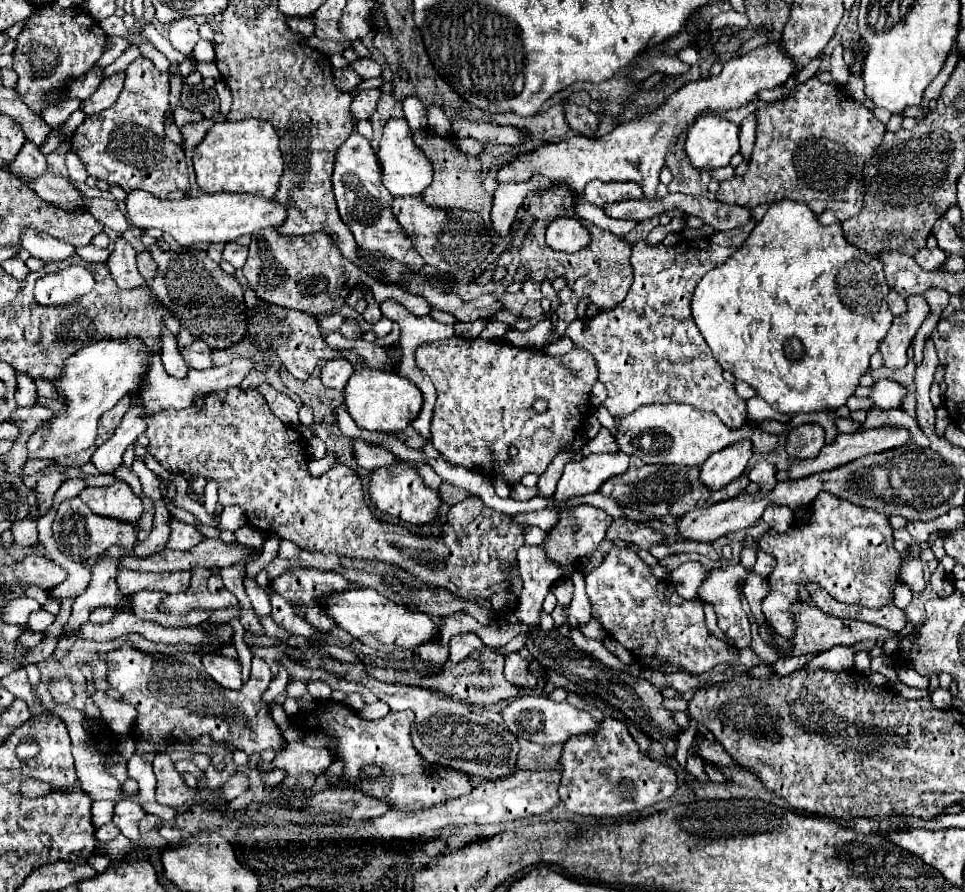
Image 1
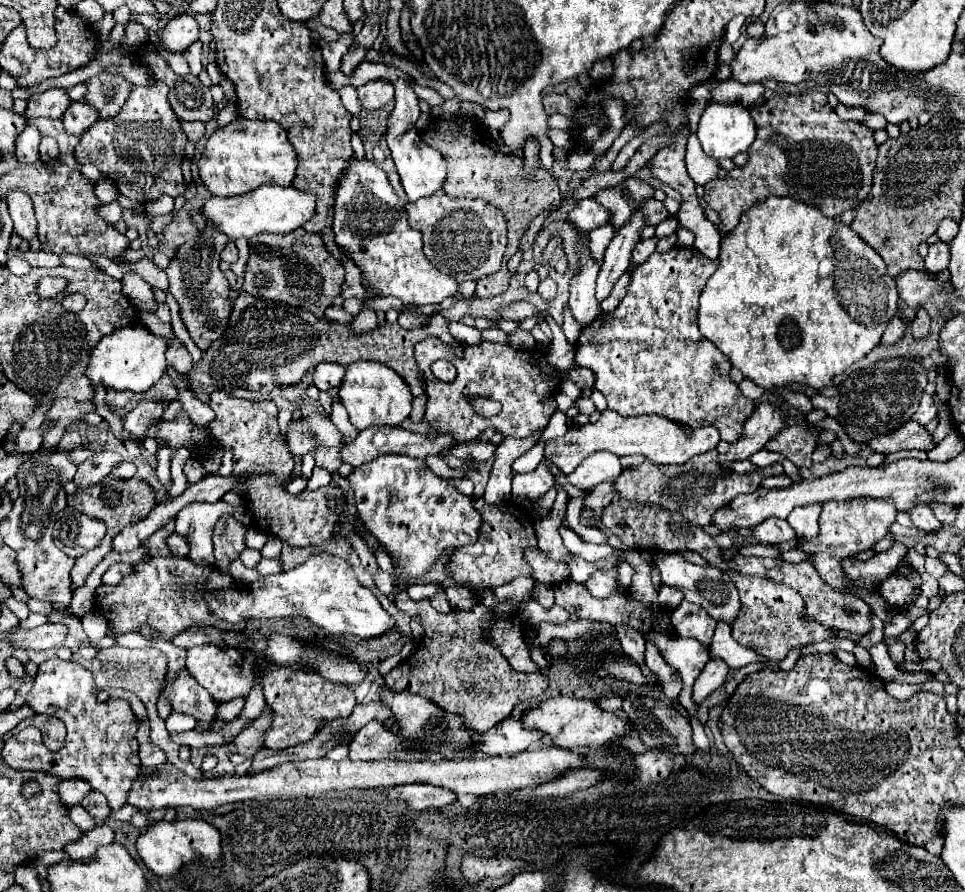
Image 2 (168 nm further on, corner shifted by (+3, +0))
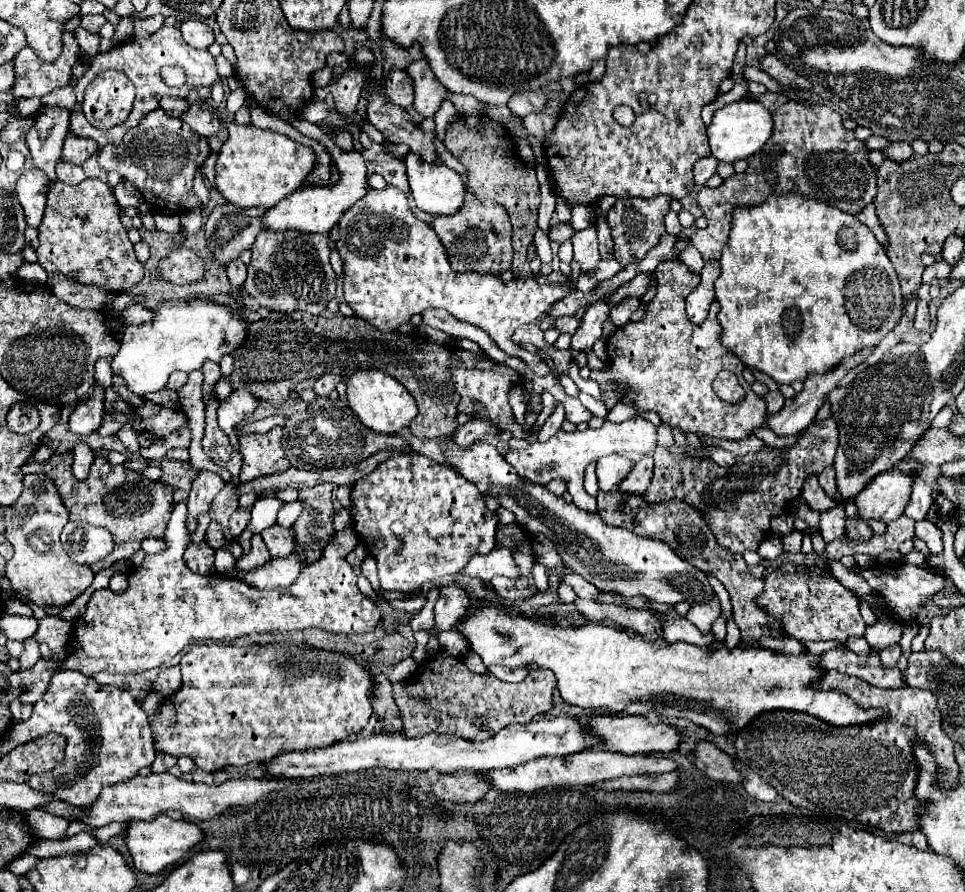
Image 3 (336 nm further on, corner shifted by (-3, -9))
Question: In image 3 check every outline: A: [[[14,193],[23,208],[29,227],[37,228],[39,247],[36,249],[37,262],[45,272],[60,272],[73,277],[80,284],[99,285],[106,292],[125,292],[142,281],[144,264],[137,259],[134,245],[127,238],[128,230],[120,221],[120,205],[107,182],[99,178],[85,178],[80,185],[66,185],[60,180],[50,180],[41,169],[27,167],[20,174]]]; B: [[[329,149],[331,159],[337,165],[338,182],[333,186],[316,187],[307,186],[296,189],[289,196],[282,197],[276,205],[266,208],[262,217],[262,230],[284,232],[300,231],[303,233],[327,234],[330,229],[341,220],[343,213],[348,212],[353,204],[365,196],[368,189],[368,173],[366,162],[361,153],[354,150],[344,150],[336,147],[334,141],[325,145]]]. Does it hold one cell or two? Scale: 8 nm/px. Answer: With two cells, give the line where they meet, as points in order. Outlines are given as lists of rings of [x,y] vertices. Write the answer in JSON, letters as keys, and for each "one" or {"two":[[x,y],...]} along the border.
{"A":{"two":[[50,180],[47,184],[43,215],[37,228]]},"B":"one"}

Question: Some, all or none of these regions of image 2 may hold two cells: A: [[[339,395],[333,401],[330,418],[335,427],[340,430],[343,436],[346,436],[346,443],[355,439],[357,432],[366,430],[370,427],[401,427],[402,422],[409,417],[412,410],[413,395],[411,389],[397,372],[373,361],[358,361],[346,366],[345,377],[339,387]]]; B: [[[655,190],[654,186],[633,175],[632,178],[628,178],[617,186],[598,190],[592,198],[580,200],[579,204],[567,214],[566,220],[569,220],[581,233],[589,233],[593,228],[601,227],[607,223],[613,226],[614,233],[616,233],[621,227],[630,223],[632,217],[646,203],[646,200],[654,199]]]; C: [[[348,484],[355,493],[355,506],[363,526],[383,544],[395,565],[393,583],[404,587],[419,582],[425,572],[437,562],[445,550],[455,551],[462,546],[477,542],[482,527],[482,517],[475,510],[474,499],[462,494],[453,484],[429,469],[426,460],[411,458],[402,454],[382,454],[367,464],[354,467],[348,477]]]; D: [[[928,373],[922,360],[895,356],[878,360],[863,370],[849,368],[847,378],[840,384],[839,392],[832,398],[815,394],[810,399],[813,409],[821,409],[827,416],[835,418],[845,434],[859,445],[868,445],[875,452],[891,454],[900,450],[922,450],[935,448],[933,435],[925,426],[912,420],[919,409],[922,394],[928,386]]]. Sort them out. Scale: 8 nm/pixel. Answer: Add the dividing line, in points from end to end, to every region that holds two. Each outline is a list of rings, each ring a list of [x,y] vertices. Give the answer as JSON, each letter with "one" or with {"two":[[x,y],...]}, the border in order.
{"A":{"two":[[339,395],[341,403],[347,412],[349,422],[357,431]]},"B":{"two":[[594,197],[607,213],[608,222]]},"C":"one","D":{"two":[[911,419],[890,433],[876,436],[868,444]]}}

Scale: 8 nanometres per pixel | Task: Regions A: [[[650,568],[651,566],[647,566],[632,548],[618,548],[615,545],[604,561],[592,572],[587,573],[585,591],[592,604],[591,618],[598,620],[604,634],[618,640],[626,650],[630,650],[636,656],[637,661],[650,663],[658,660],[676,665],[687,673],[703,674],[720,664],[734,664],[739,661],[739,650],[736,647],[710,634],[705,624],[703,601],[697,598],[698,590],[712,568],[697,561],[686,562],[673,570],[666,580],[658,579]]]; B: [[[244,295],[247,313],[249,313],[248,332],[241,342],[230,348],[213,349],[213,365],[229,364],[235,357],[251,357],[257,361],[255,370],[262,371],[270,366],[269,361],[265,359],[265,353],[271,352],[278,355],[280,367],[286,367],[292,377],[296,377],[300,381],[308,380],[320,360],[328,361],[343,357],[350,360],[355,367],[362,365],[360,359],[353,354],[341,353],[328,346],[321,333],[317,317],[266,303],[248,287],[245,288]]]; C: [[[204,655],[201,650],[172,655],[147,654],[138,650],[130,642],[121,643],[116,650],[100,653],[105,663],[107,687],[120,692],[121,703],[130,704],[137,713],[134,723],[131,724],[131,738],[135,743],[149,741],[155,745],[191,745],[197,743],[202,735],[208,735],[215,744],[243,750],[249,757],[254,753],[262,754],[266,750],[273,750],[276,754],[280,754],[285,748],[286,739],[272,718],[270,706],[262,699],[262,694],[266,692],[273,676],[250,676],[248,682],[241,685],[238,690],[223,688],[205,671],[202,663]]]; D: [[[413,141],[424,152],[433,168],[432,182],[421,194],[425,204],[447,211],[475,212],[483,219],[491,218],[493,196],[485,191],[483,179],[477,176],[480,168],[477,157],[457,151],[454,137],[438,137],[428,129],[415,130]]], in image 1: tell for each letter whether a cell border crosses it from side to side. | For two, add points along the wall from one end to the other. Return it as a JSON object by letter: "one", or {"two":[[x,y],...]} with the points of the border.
{"A":{"two":[[668,580],[683,597],[696,597]]},"B":"one","C":"one","D":"one"}

